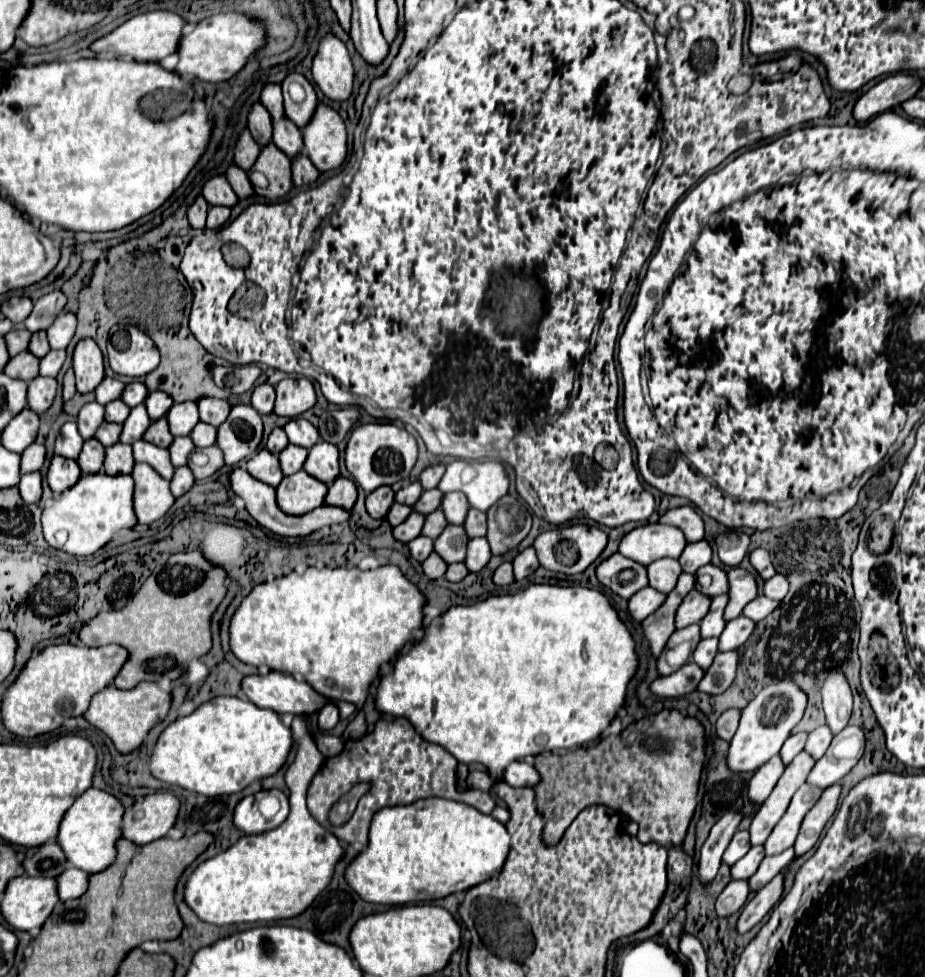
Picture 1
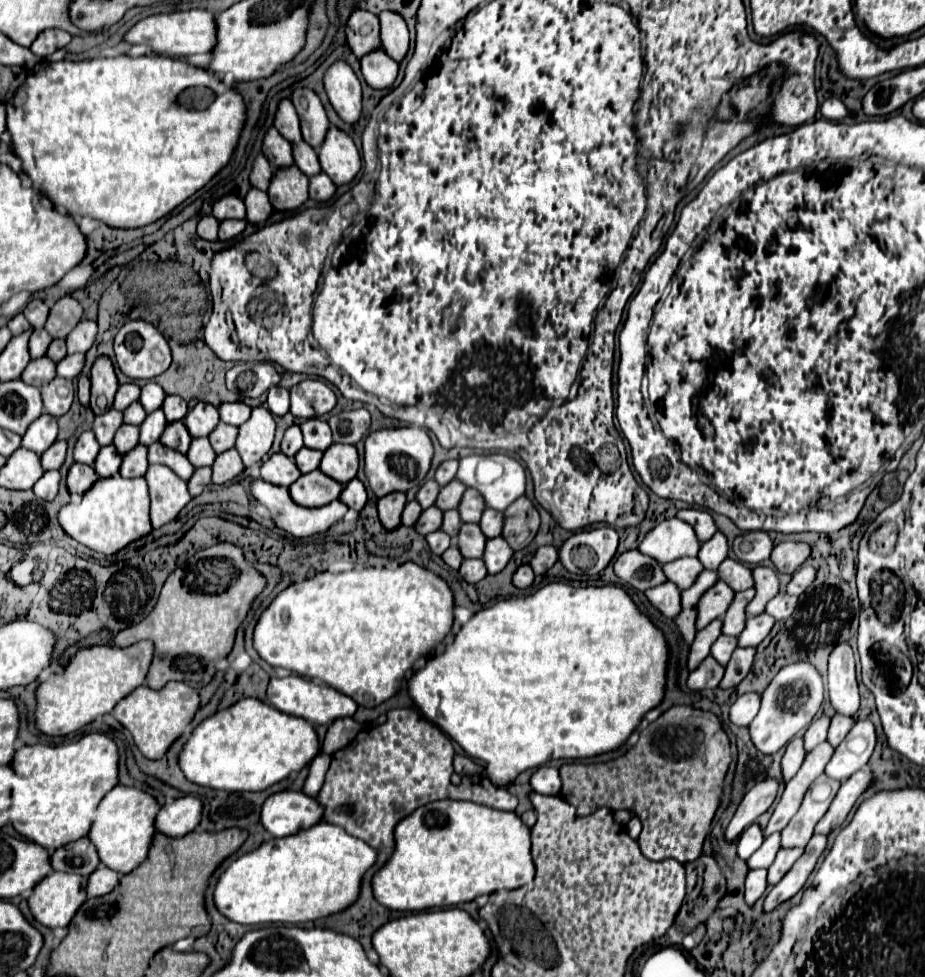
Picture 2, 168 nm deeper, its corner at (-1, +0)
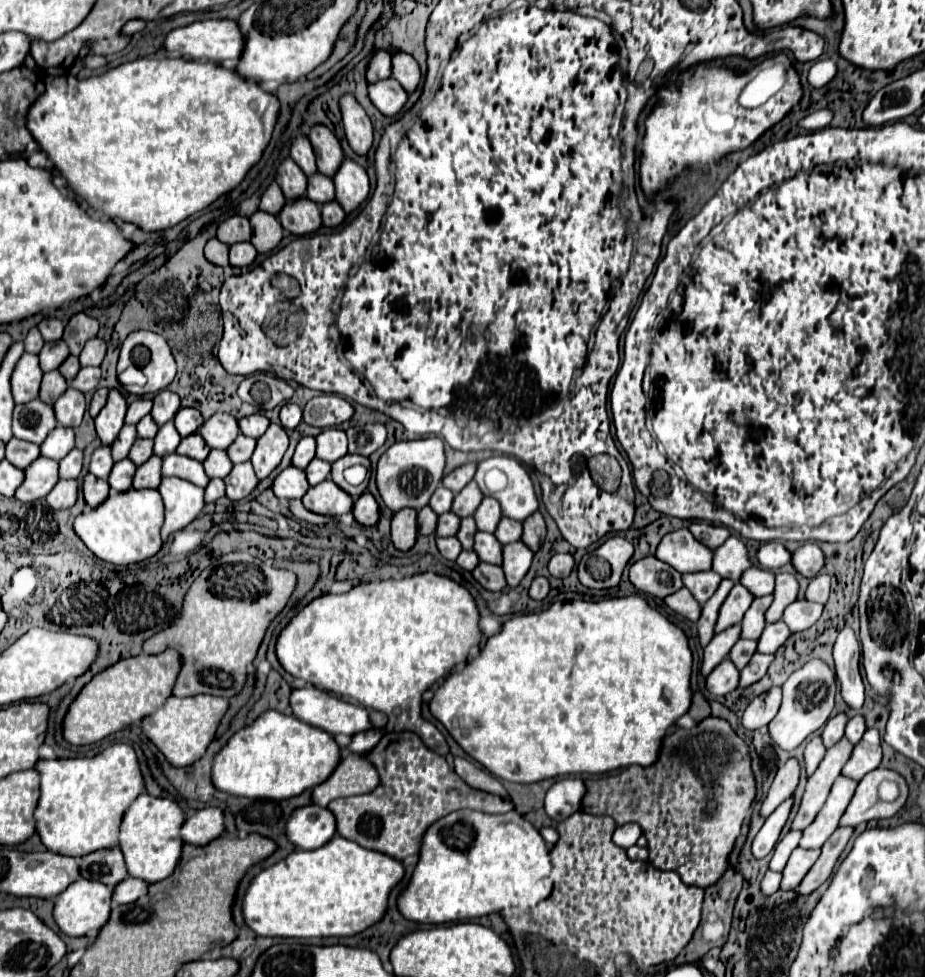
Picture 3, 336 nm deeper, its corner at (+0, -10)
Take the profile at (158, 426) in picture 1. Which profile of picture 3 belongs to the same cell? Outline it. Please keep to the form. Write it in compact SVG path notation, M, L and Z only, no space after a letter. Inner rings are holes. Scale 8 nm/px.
M190 434L190 436L182 438L182 442L176 448L176 454L188 456L188 458L194 458L194 460L200 460L200 462L208 456L208 452L210 452L210 448L206 446L206 442L202 440L200 434Z

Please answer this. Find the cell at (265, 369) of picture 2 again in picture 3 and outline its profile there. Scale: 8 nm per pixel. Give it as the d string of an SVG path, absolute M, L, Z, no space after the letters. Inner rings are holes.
M262 372L262 374L256 374L254 380L264 382L268 386L268 390L270 390L270 398L266 402L262 402L264 410L272 410L274 406L278 406L282 402L288 402L292 398L292 394L294 394L294 390L292 390L292 386L288 382L284 382L282 378L276 378L272 374Z

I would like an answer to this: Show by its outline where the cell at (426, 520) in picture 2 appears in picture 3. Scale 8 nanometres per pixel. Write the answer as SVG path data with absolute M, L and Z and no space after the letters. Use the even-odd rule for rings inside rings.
M446 512L442 516L438 516L438 526L436 526L436 536L454 536L458 530L458 522L460 518L452 512Z

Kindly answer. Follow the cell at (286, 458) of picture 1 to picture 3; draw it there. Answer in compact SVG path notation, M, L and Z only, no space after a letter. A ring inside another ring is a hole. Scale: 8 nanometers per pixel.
M314 458L314 460L306 466L304 472L306 472L308 484L310 484L310 486L316 486L318 482L322 482L322 480L326 480L326 478L330 476L330 464Z

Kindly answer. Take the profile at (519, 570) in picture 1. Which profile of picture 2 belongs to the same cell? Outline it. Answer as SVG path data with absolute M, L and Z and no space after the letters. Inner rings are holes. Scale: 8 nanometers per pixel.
M541 546L529 564L535 574L545 574L557 562L557 558L559 558L559 552L555 546Z

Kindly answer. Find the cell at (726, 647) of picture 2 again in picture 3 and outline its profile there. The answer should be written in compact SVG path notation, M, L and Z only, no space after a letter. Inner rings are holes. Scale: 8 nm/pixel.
M738 640L728 654L728 660L732 660L734 666L742 670L742 666L746 666L746 662L750 660L754 652L756 652L756 640Z

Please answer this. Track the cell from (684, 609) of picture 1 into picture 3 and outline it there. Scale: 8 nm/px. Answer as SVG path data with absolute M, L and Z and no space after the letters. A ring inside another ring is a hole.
M734 586L730 590L730 594L726 596L726 600L722 602L720 610L718 610L718 620L716 620L716 626L714 626L714 632L722 632L734 624L740 624L742 620L742 614L748 610L750 602L754 600L754 596L744 588L744 586Z

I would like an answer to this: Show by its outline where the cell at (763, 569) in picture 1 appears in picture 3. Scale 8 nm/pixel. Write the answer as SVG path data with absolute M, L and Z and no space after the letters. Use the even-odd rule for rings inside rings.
M806 542L792 552L790 564L804 578L814 578L824 566L824 556L822 556L822 550L814 542Z

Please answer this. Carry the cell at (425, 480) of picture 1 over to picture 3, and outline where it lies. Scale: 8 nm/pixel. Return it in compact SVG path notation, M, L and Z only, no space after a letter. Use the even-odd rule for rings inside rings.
M464 464L464 466L452 470L450 474L446 474L444 480L442 480L442 484L456 494L458 490L462 490L472 480L474 470L476 470L476 464Z

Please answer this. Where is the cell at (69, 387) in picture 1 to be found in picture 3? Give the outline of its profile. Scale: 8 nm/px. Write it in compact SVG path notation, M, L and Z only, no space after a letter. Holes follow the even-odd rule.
M98 388L96 392L94 392L94 396L92 396L92 400L90 400L90 408L88 408L88 412L90 412L90 416L94 418L98 412L100 412L100 408L104 406L104 402L106 402L106 388Z

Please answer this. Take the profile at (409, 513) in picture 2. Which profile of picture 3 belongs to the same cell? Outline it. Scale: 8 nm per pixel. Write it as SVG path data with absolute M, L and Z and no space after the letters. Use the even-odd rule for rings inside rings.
M426 506L418 512L418 532L420 534L434 534L434 528L436 528L436 514Z

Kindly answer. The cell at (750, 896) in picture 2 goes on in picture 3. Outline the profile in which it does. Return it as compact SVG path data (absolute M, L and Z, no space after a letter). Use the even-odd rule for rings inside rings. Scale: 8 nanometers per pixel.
M766 872L766 876L760 882L760 890L764 896L772 896L780 886L780 872Z

